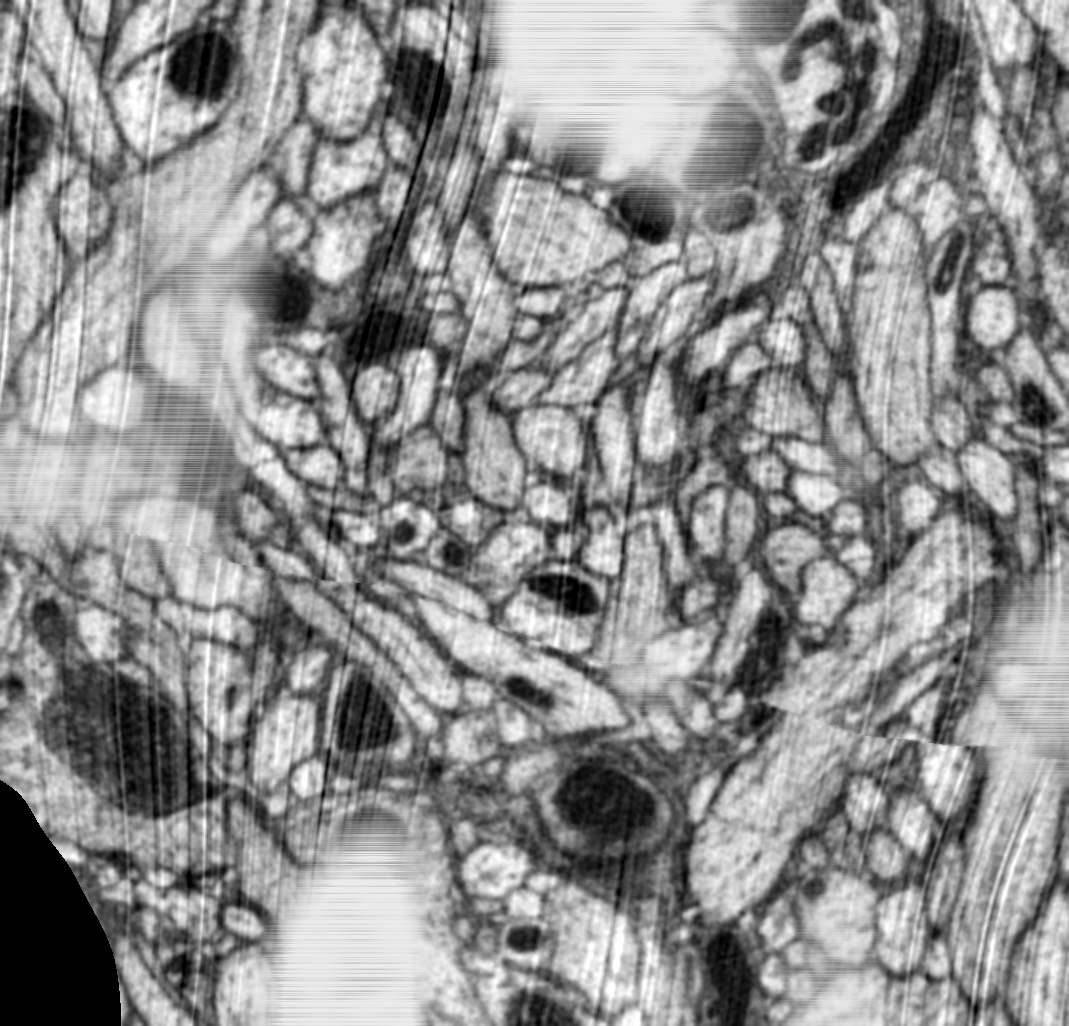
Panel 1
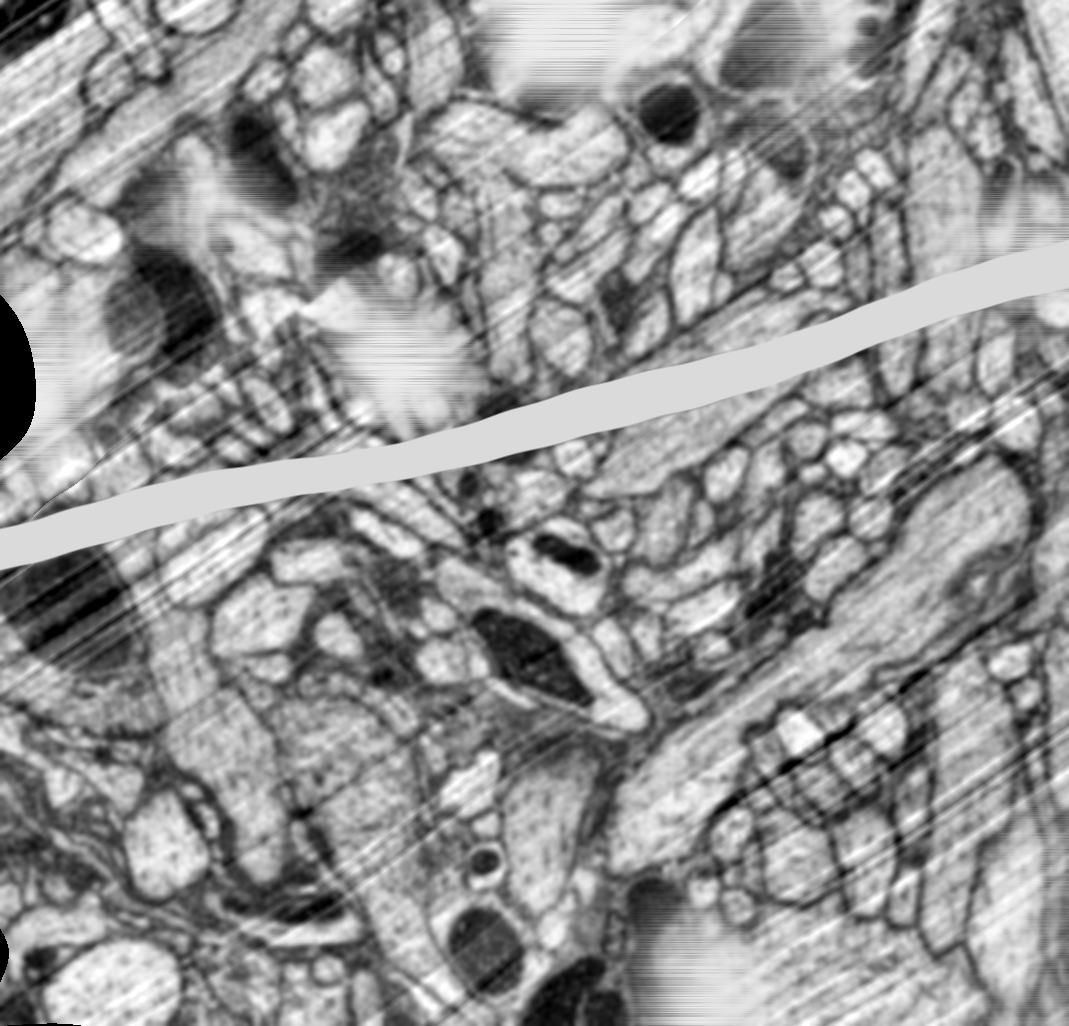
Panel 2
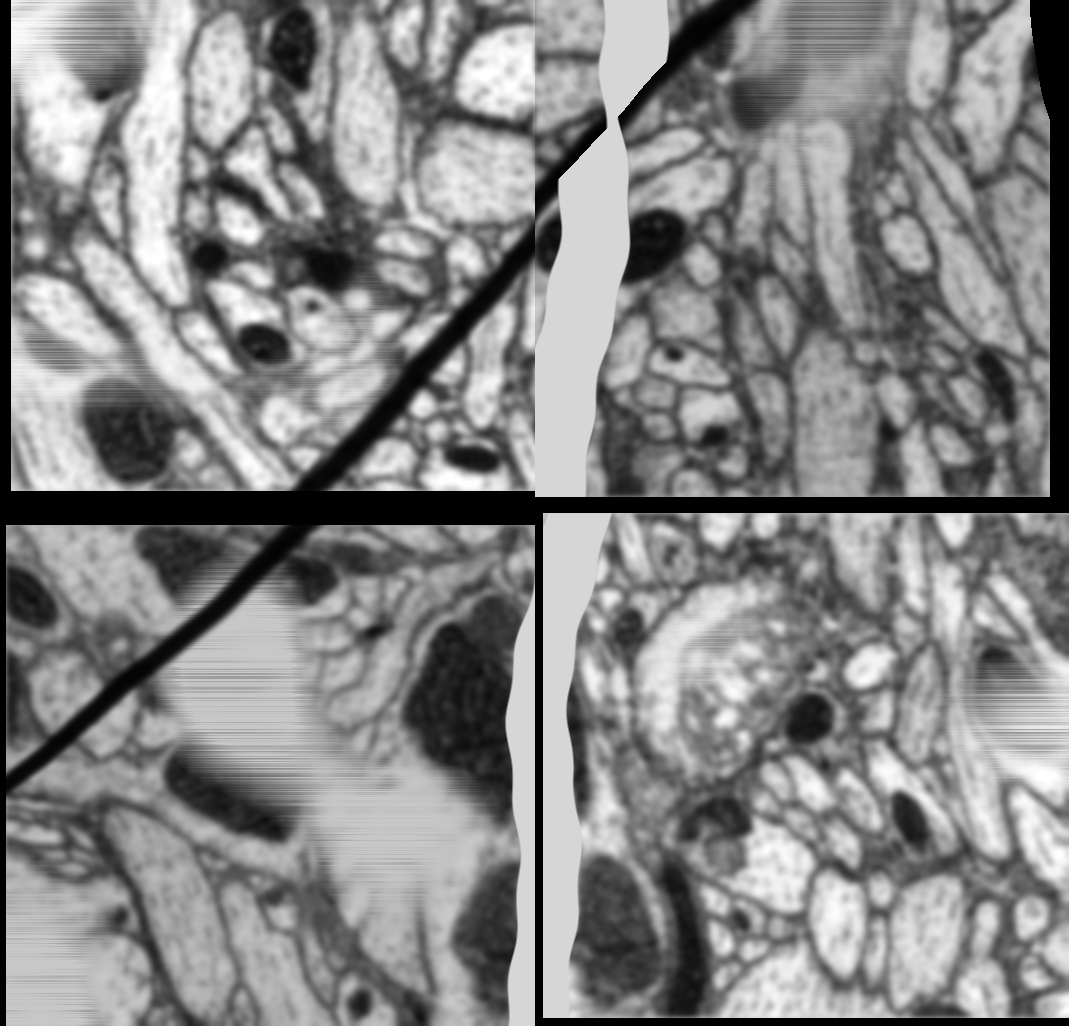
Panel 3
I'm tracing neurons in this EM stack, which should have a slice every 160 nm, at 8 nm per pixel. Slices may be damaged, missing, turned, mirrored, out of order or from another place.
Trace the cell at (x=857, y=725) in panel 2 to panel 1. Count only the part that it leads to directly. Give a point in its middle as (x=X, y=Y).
(x=948, y=772)

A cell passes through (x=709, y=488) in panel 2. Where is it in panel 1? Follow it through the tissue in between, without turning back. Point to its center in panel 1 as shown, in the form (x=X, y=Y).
(x=708, y=511)

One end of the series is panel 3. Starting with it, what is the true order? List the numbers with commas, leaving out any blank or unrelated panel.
3, 1, 2

